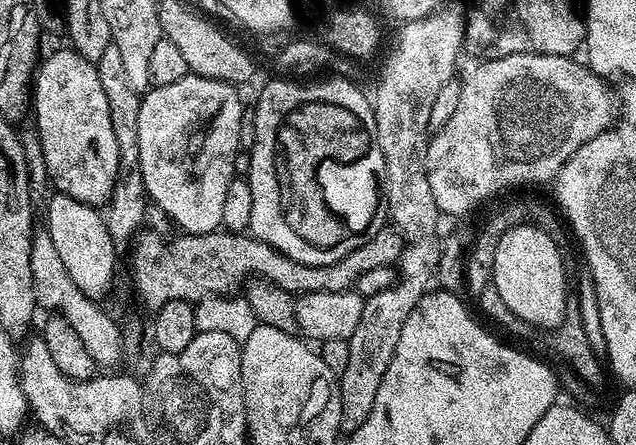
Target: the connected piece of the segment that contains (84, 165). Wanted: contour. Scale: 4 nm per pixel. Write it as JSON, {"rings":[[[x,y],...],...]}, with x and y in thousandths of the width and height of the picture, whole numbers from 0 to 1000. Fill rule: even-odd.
{"rings":[[[90,110],[66,135],[55,157],[49,193],[49,254],[58,261],[55,297],[64,317],[68,357],[74,366],[77,404],[91,434],[112,438],[124,456],[159,465],[170,454],[181,420],[187,384],[187,321],[181,321],[181,294],[175,294],[175,249],[168,240],[168,213],[162,213],[162,187],[148,139],[131,133],[119,110]]]}

